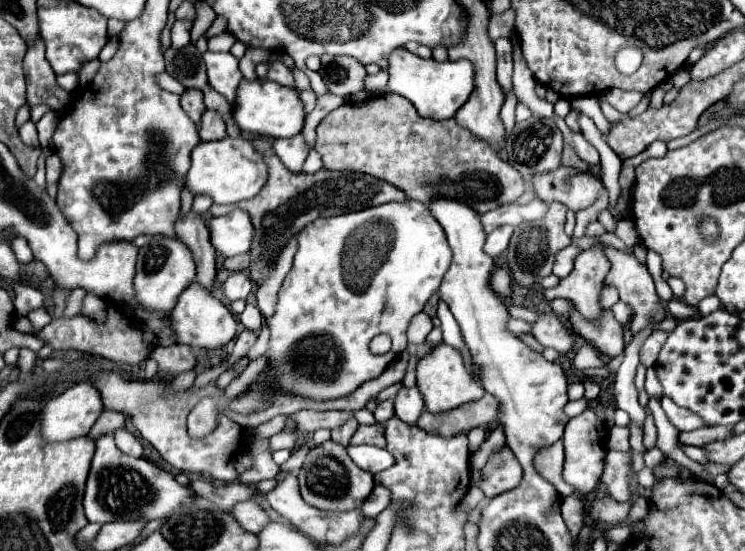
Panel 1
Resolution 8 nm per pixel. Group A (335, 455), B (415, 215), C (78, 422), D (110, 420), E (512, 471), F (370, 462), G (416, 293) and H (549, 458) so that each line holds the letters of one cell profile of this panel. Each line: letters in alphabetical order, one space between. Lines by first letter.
A
B G
C
D
E
F
H

